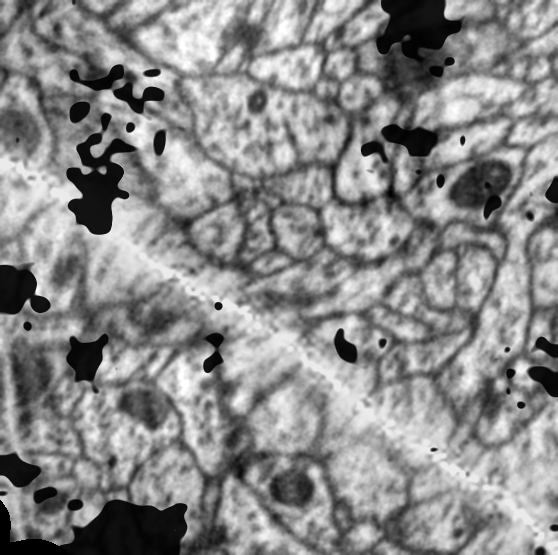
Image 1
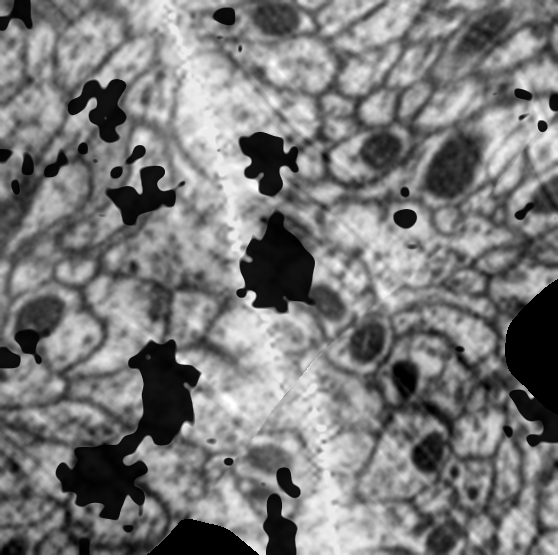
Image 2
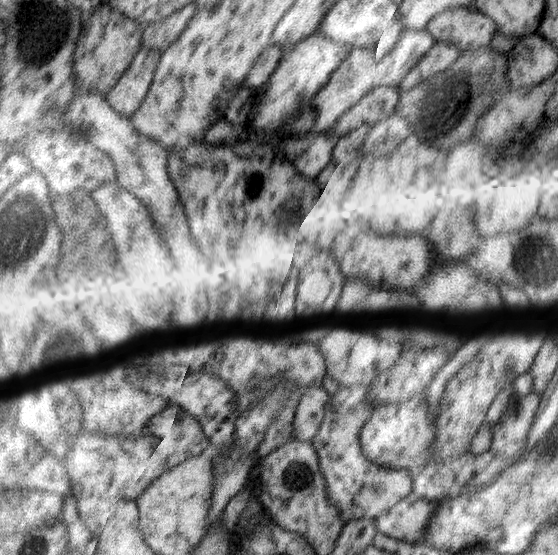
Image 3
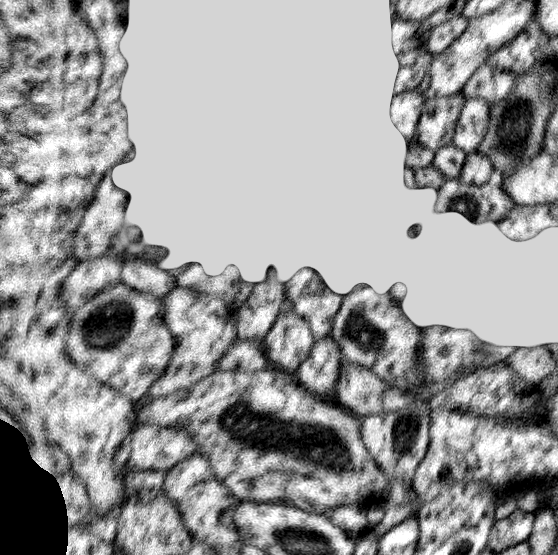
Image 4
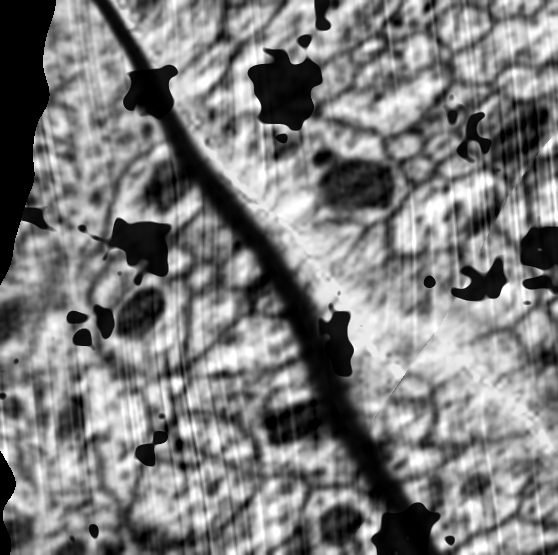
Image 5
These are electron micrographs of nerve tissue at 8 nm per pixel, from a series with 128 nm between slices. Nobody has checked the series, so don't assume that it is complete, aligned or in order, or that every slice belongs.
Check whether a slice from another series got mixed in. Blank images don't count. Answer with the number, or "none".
none

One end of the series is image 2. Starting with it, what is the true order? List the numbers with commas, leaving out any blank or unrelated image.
2, 4, 5, 3, 1

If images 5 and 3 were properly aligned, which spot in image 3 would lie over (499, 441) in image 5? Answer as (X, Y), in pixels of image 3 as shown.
(458, 360)

